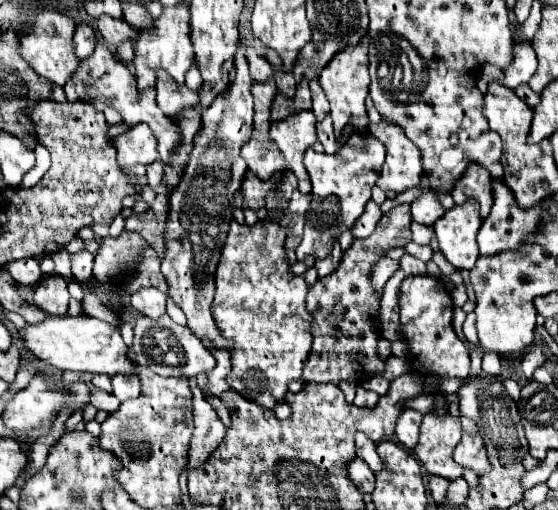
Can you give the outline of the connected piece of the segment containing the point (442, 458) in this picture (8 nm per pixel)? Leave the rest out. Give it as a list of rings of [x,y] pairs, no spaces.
[[[437,413],[423,415],[423,427],[419,443],[415,445],[415,457],[433,475],[441,475],[449,481],[463,475],[463,469],[453,461],[453,449],[461,441],[461,423],[451,413],[439,417]]]

